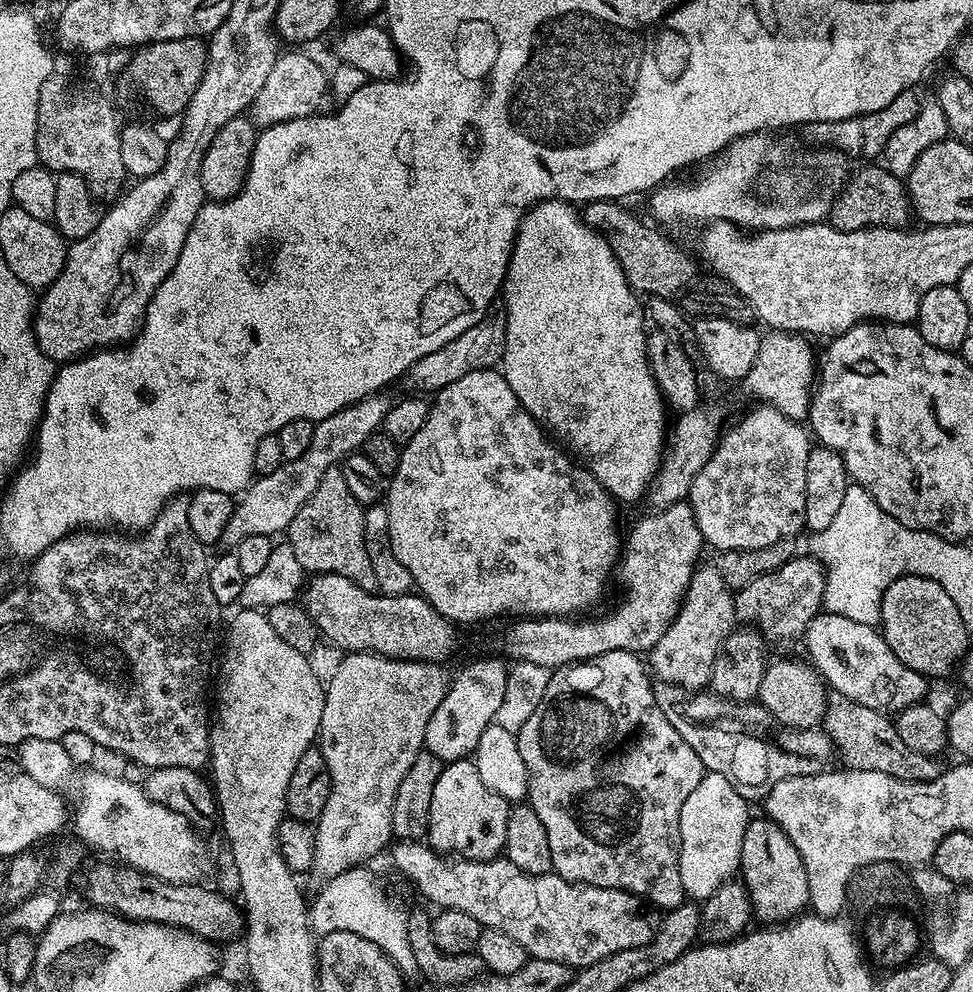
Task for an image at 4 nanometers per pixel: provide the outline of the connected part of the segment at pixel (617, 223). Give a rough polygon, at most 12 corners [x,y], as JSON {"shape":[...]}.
{"shape":[[622,205],[582,215],[606,238],[633,292],[676,298],[695,262]]}

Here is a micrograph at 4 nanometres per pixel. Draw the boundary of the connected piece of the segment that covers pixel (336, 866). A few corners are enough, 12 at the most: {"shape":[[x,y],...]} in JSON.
{"shape":[[349,652],[318,737],[324,882],[393,843],[450,672]]}

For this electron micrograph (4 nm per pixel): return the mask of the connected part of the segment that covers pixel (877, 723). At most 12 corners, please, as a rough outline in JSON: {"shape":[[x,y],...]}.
{"shape":[[832,692],[828,739],[851,770],[942,775],[885,713]]}

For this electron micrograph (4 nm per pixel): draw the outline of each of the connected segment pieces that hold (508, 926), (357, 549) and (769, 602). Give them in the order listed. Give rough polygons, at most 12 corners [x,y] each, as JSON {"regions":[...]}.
{"regions":[[[419,840],[392,864],[437,909],[579,970],[646,946],[641,896],[445,858]],[[328,468],[286,540],[305,573],[376,592],[364,508]],[[797,555],[735,593],[736,619],[797,641],[821,611],[824,567]]]}

